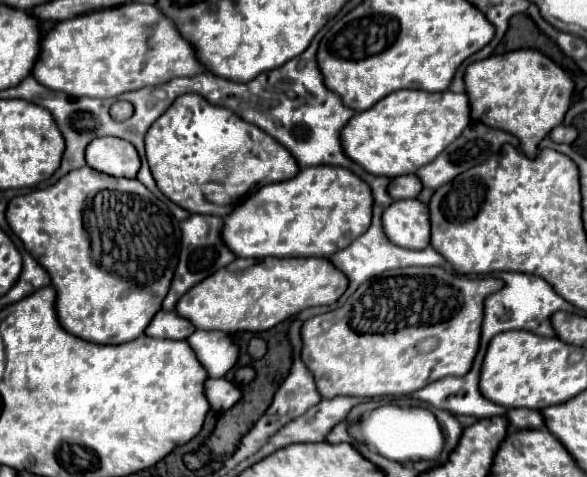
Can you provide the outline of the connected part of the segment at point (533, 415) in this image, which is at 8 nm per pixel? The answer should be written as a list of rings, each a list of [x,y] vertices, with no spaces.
[[[515,408],[509,410],[507,414],[511,428],[545,428],[545,420],[541,410],[531,410],[531,408]]]

